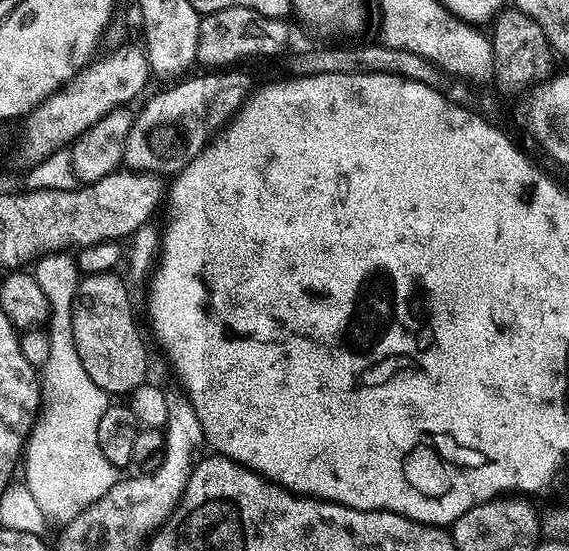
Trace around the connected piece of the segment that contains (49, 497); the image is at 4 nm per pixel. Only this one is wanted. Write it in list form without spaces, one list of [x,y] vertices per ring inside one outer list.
[[[66,250],[48,252],[32,264],[32,274],[48,297],[52,354],[40,370],[40,392],[45,398],[44,420],[34,424],[24,450],[24,485],[36,498],[44,515],[51,521],[61,522],[73,520],[120,479],[120,470],[100,454],[100,442],[96,438],[100,418],[104,418],[104,410],[110,407],[111,397],[88,378],[88,370],[84,370],[74,342],[74,299],[78,297],[74,289],[74,270],[78,262],[70,264],[70,260],[66,260],[69,253]]]

